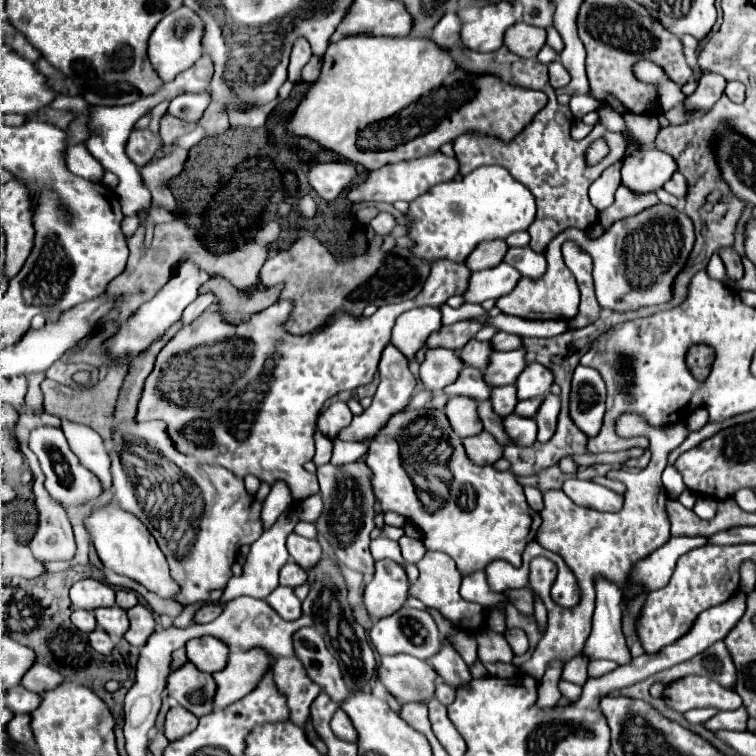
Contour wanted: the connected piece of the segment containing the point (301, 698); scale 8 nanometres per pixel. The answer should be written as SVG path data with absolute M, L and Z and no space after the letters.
M297 658L277 660L273 666L273 682L277 684L277 690L287 698L289 720L303 728L309 718L309 706L321 688L309 680L303 664Z

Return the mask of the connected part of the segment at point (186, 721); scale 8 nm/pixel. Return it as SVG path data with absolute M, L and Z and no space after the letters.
M175 706L167 712L167 720L165 720L165 736L169 742L173 740L179 740L181 736L193 732L197 728L199 720L197 716L193 716L189 710L181 708L181 706Z

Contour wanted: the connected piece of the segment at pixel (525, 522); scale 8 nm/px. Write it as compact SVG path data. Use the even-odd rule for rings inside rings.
M421 408L395 412L383 426L383 442L369 444L369 470L373 474L373 492L383 506L383 512L393 510L413 520L425 534L425 548L449 554L463 576L483 570L487 562L497 558L503 558L513 566L521 566L521 554L529 544L527 536L533 524L523 486L511 470L499 472L493 466L473 464L465 454L461 436L453 432L443 410ZM419 492L425 492L425 498L419 498Z

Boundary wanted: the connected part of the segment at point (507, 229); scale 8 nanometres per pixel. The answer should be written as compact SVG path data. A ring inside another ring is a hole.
M481 166L469 172L465 178L443 182L411 202L409 212L401 214L393 206L383 204L381 210L397 216L399 224L411 224L409 238L415 240L413 252L429 262L437 258L465 260L479 242L507 238L513 232L527 230L535 218L533 194L501 166ZM451 204L459 206L459 212L451 210Z

